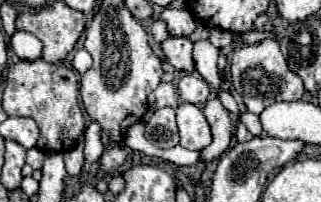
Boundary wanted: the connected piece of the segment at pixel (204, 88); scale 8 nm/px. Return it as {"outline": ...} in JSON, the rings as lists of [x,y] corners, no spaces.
{"outline":[[[199,74],[183,76],[177,90],[179,90],[181,100],[191,102],[191,104],[203,104],[209,96],[209,84]]]}

